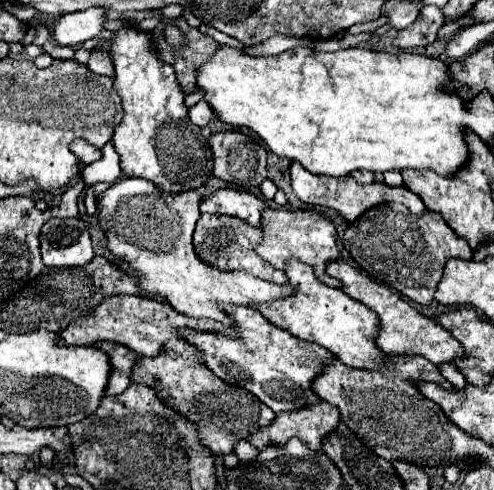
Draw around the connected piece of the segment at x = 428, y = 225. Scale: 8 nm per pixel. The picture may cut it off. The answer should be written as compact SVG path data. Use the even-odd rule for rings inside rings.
M399 203L375 205L355 223L349 223L343 235L343 247L363 271L419 305L429 305L433 301L435 285L439 283L439 275L443 275L443 263L447 259L473 259L473 249L447 227L439 213L427 211L417 217Z

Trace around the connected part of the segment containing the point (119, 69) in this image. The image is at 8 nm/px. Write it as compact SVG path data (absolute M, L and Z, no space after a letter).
M129 21L129 27L119 29L111 39L109 55L115 67L113 87L123 105L123 119L113 135L123 173L153 181L167 193L201 187L211 175L211 147L203 129L189 121L183 103L185 93L177 83L173 67L159 59L153 47L153 33L141 31Z

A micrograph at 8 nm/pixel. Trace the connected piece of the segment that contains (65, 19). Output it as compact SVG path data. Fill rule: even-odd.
M93 7L79 13L61 15L53 25L53 37L63 47L79 47L83 41L93 39L103 31L105 25L105 9Z

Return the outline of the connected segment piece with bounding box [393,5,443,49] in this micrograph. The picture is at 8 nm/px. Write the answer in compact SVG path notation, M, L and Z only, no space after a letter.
M425 5L413 25L407 29L401 29L399 35L395 37L393 45L399 49L409 49L409 47L425 47L437 39L439 29L443 27L443 13L435 5Z

